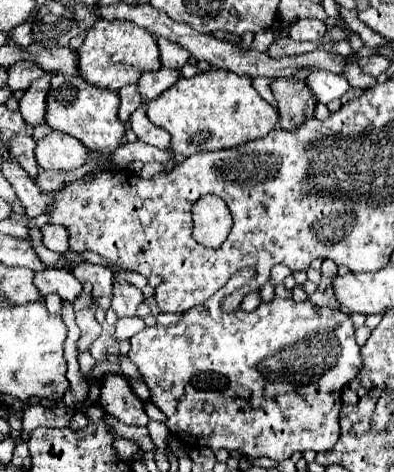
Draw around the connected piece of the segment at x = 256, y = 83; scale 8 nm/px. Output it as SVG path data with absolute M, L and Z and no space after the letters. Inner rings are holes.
M255 77L255 79L253 79L253 87L255 87L255 89L269 101L269 104L277 108L277 102L273 93L269 91L269 83L271 83L271 81L273 81L273 79L269 79L269 77Z

